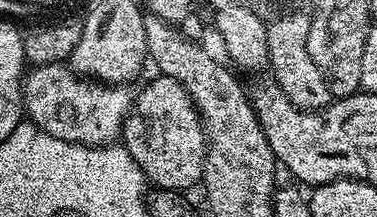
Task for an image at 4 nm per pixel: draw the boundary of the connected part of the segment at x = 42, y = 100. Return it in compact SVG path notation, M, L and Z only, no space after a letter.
M55 62L49 66L32 66L25 73L24 109L27 117L41 126L47 134L53 134L79 146L102 146L112 144L121 137L124 122L132 109L134 94L127 85L98 82L81 78L67 65Z

